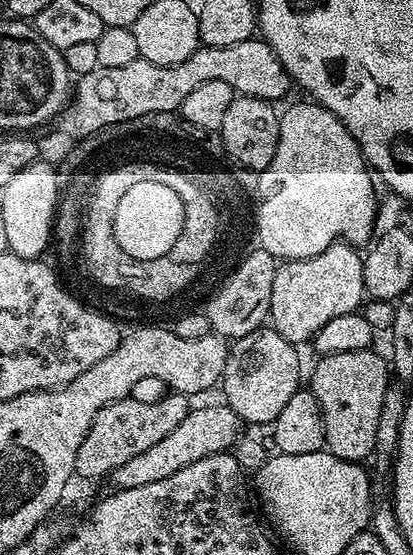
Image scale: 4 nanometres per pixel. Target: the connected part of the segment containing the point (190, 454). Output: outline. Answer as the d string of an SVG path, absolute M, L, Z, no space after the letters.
M192 406L185 421L175 426L162 441L157 441L157 445L137 453L137 457L125 461L125 465L117 465L117 469L113 469L109 476L110 486L121 491L137 489L137 485L149 485L152 481L165 481L165 477L173 477L177 469L185 469L185 465L193 465L193 461L201 461L201 457L230 452L241 438L239 427L241 420L231 407Z

